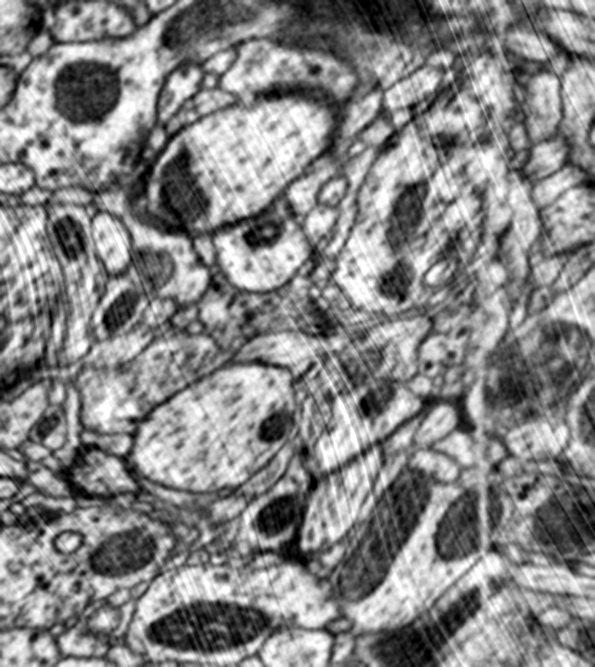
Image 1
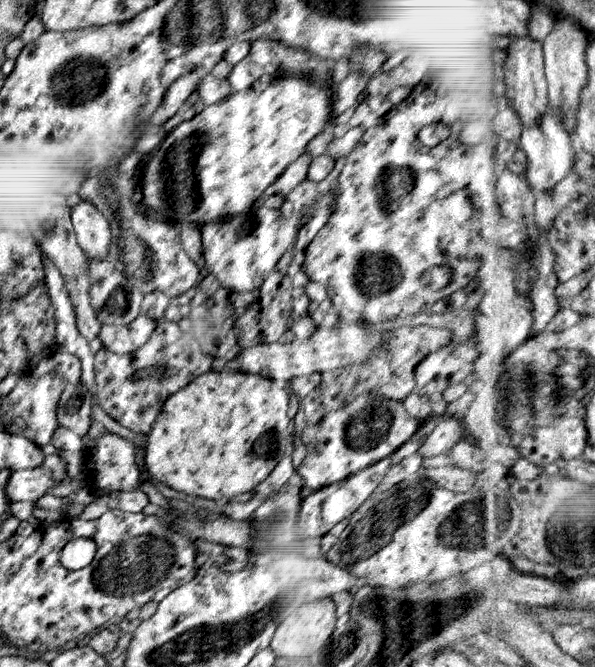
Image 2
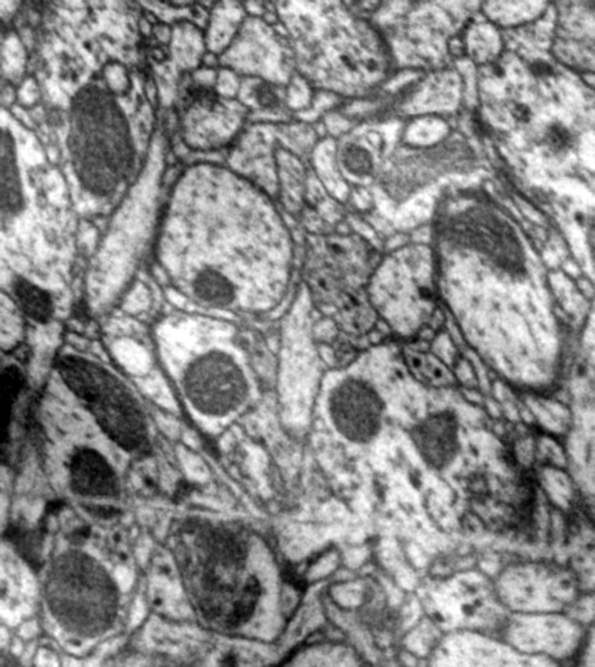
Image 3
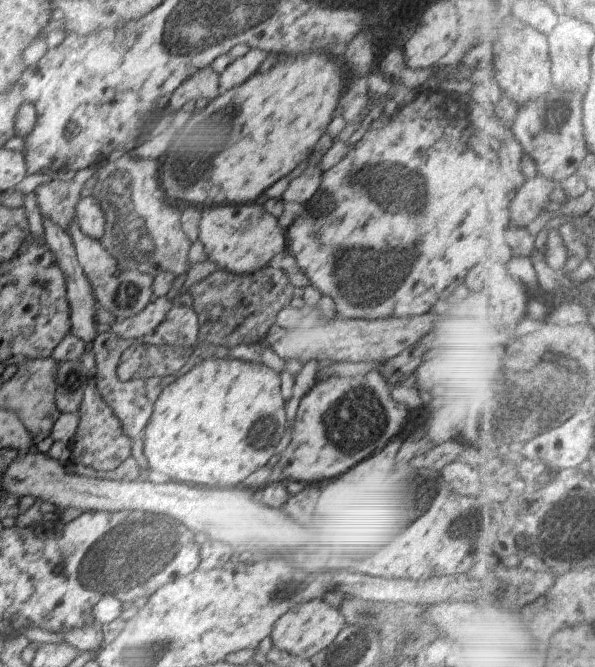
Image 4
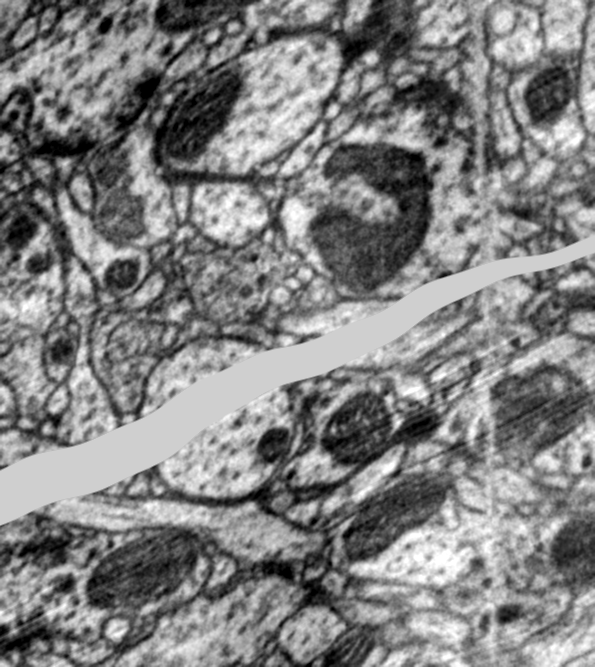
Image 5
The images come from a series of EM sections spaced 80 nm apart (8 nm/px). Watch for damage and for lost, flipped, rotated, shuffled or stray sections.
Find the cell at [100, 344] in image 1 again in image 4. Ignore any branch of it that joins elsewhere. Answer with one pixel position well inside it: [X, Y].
[150, 317]

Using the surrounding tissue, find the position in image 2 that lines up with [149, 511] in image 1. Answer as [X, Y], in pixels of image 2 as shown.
[161, 520]

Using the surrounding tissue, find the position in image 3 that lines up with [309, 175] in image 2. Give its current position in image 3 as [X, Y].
[457, 357]

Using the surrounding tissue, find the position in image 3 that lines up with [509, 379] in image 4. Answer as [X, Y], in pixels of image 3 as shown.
[236, 542]

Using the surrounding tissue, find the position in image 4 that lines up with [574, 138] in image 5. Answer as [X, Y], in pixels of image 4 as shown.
[580, 153]

